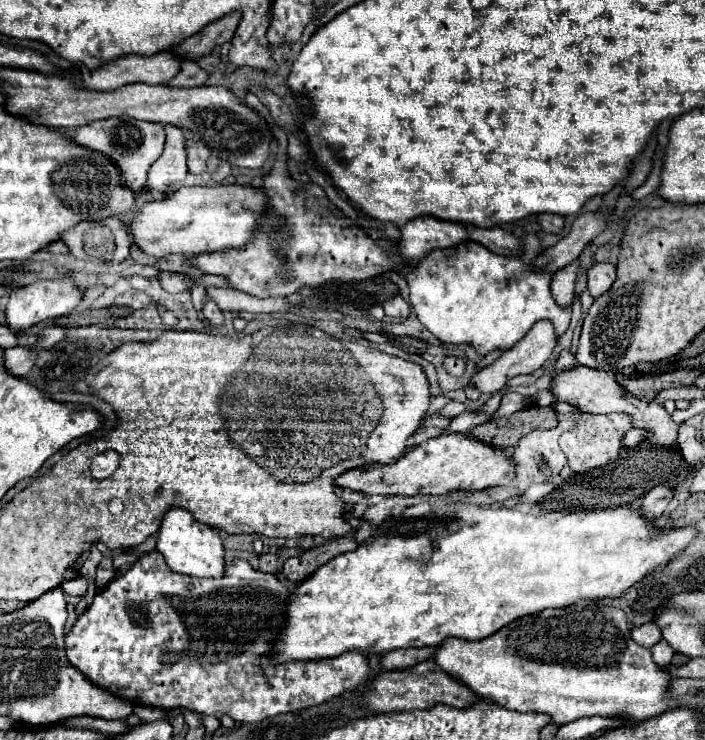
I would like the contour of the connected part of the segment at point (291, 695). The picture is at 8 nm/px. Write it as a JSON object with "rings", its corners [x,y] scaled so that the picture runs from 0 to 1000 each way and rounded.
{"rings":[[[223,743],[200,751],[189,768],[183,768],[183,773],[169,776],[160,786],[155,786],[132,811],[132,816],[109,835],[101,857],[95,857],[92,862],[92,873],[95,873],[95,889],[98,895],[115,905],[132,924],[138,924],[140,930],[191,949],[191,951],[203,951],[203,954],[217,954],[217,957],[228,957],[228,959],[243,959],[243,957],[268,957],[274,962],[291,965],[291,968],[328,968],[336,976],[370,976],[376,970],[393,968],[399,962],[413,962],[413,959],[430,959],[438,954],[452,954],[458,949],[464,949],[467,943],[484,941],[489,935],[501,935],[501,932],[512,932],[515,927],[523,924],[523,919],[529,916],[529,908],[523,903],[523,892],[518,884],[512,881],[492,881],[484,884],[475,892],[450,892],[450,895],[413,895],[413,911],[410,911],[410,922],[401,930],[384,930],[379,924],[379,916],[367,900],[370,889],[376,884],[382,884],[384,878],[384,865],[390,862],[390,857],[401,849],[404,841],[404,819],[407,819],[407,805],[410,805],[410,795],[393,784],[393,778],[387,776],[376,776],[367,770],[359,770],[348,757],[333,757],[330,762],[322,765],[319,778],[316,781],[296,781],[296,784],[279,784],[279,781],[265,781],[260,776],[248,776],[245,770],[240,770],[240,765],[234,762],[231,749],[226,749]]]}

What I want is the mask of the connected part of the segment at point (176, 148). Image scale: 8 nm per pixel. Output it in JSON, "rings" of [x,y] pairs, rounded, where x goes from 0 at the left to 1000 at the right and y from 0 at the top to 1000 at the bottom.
{"rings":[[[234,168],[234,200],[211,230],[211,249],[228,259],[240,259],[243,251],[257,249],[265,238],[262,219],[262,184],[260,176]]]}

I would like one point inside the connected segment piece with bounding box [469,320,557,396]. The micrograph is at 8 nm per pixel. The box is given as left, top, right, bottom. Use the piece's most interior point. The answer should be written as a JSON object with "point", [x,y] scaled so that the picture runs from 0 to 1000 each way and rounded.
{"point":[749,480]}

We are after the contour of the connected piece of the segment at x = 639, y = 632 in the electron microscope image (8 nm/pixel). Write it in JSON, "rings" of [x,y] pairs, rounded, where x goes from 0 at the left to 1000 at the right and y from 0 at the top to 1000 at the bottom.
{"rings":[[[915,841],[912,846],[898,849],[895,857],[898,857],[898,865],[904,870],[909,870],[912,876],[926,876],[940,862],[938,851],[935,851],[935,846],[929,841]]]}

